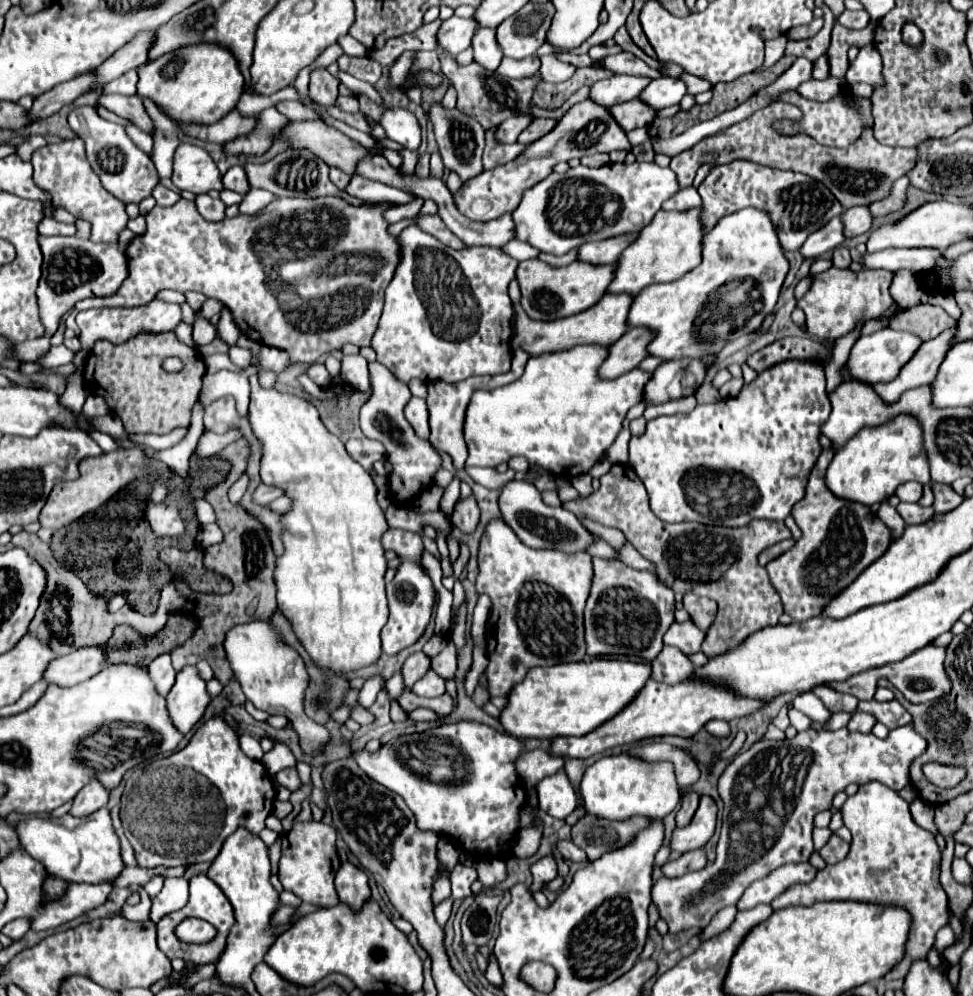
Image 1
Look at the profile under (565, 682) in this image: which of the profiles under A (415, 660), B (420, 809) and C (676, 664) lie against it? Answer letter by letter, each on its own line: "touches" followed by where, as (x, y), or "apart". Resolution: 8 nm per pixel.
A: apart
B: touches (512, 735)
C: touches (651, 670)

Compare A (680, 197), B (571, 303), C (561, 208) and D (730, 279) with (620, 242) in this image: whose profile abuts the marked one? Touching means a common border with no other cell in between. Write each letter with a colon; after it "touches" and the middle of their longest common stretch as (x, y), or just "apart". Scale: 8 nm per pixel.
A: apart
B: touches (594, 263)
C: touches (609, 237)
D: apart

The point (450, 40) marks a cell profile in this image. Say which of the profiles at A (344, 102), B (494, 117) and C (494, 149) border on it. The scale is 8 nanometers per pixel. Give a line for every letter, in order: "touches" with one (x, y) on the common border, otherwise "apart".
A: apart
B: touches (447, 51)
C: apart

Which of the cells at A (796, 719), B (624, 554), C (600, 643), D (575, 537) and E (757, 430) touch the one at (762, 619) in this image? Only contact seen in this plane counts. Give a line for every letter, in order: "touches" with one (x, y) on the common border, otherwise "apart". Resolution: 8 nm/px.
A: apart
B: touches (640, 554)
C: touches (661, 582)
D: touches (569, 510)
E: touches (691, 520)

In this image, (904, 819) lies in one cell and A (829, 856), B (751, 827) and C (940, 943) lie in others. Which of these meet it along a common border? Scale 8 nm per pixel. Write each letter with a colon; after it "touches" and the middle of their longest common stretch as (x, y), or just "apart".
A: touches (843, 858)
B: touches (881, 783)
C: touches (937, 931)

